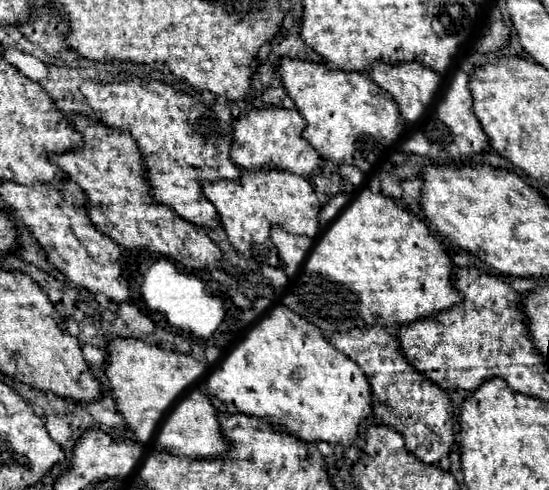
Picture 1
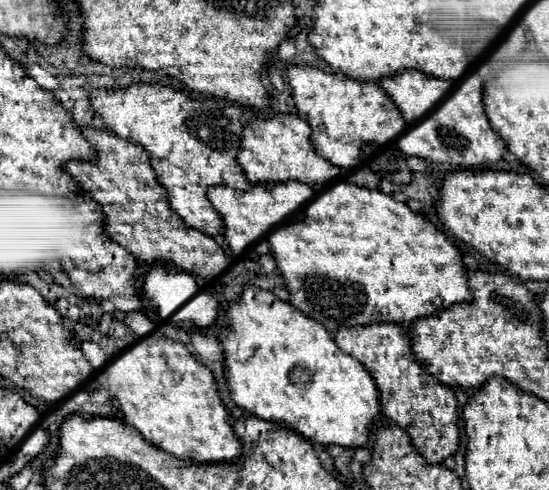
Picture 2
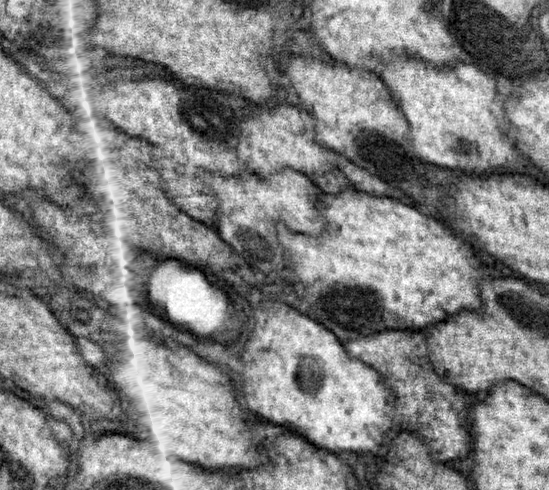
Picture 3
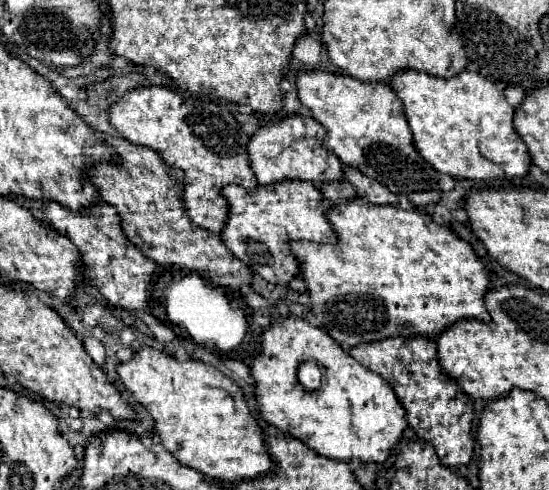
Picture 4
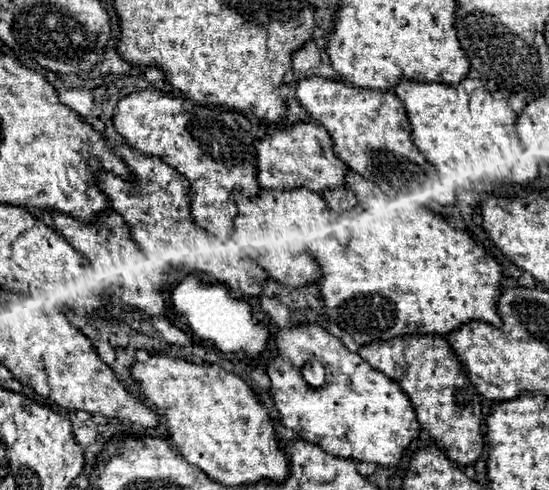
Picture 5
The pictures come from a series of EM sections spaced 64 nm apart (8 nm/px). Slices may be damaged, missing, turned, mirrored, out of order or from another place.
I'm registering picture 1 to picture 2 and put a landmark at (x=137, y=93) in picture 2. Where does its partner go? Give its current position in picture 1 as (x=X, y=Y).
(x=139, y=92)

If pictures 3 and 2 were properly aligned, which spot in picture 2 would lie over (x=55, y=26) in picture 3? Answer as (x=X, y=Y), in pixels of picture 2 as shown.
(x=57, y=27)

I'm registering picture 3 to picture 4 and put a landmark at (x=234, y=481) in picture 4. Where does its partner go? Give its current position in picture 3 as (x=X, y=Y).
(x=233, y=476)

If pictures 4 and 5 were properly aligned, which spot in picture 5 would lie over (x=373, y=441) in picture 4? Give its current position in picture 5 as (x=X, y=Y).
(x=377, y=439)

